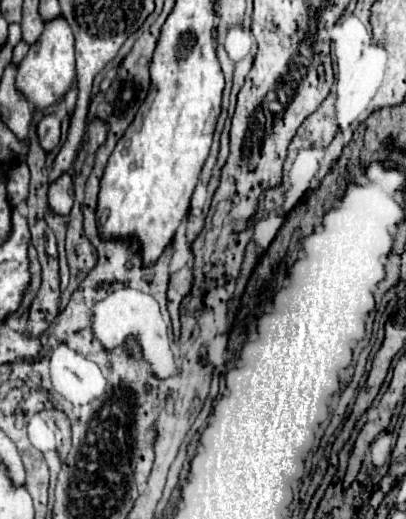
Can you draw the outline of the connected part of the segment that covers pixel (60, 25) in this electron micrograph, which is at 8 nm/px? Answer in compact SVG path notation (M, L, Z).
M56 16L44 24L40 38L30 46L28 54L22 58L22 62L18 66L16 86L34 104L34 108L42 108L42 106L50 106L58 98L62 98L68 92L74 76L76 76L74 34L72 34L68 22L64 20L64 16Z

